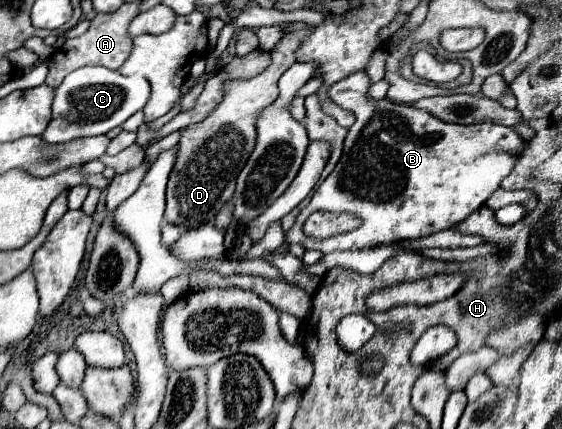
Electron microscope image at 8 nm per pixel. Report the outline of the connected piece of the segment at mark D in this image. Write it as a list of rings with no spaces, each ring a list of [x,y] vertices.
[[[308,31],[286,33],[270,51],[272,61],[260,75],[226,81],[224,97],[216,109],[204,121],[180,129],[178,161],[174,163],[166,189],[164,219],[168,223],[208,223],[222,209],[226,203],[226,187],[238,177],[254,149],[256,115],[278,97],[278,79],[296,63],[296,47],[306,35]]]

